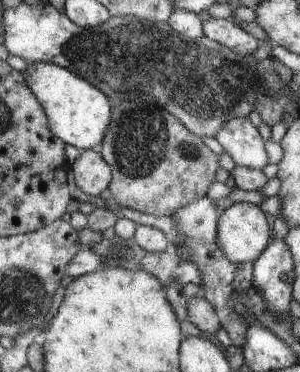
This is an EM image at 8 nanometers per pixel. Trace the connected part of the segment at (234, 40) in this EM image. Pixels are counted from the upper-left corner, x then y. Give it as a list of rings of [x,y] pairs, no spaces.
[[[210,18],[202,23],[203,35],[211,41],[217,42],[233,53],[242,56],[252,55],[261,45],[261,41],[254,38],[239,25],[233,23],[229,18]]]

